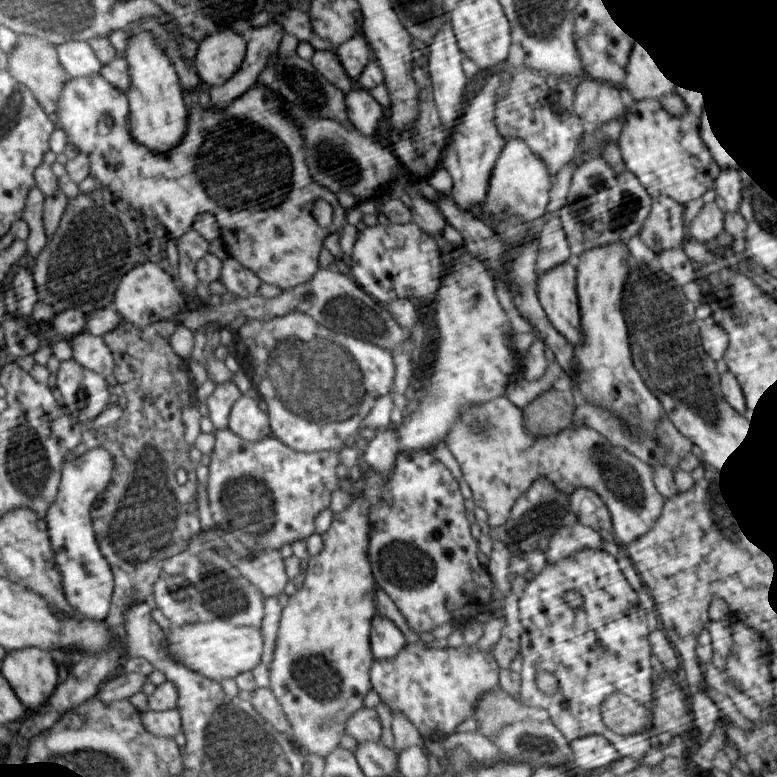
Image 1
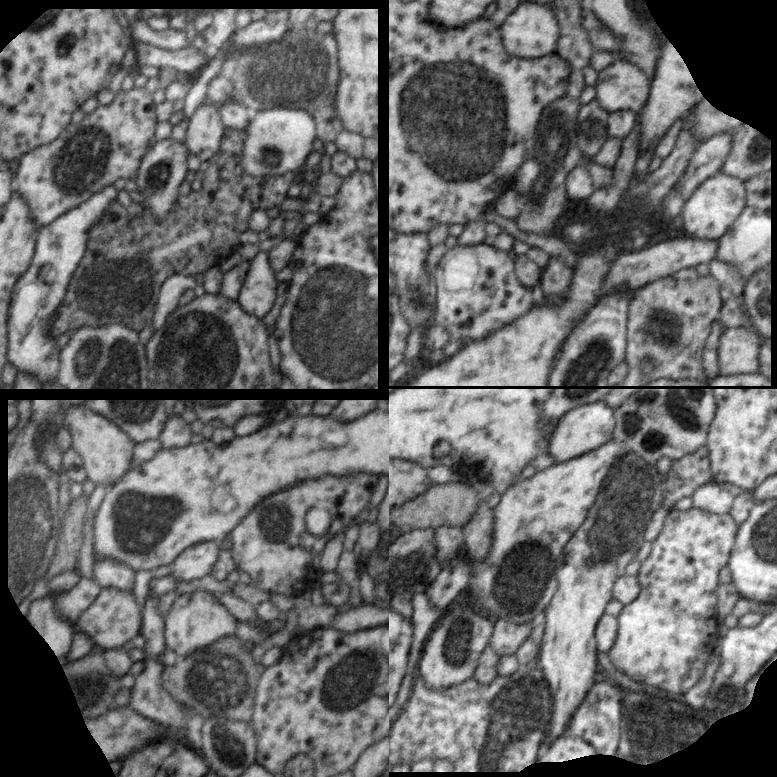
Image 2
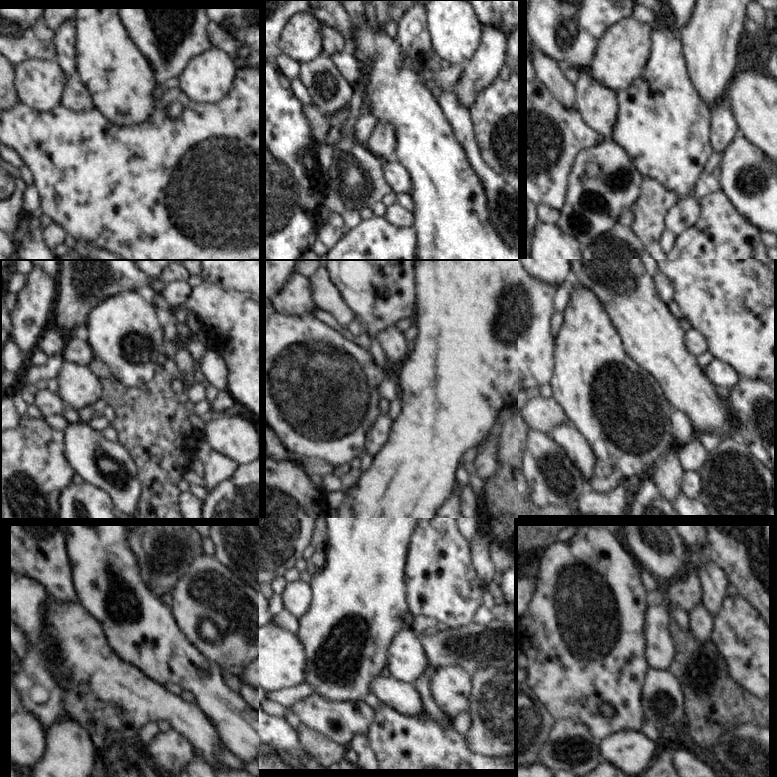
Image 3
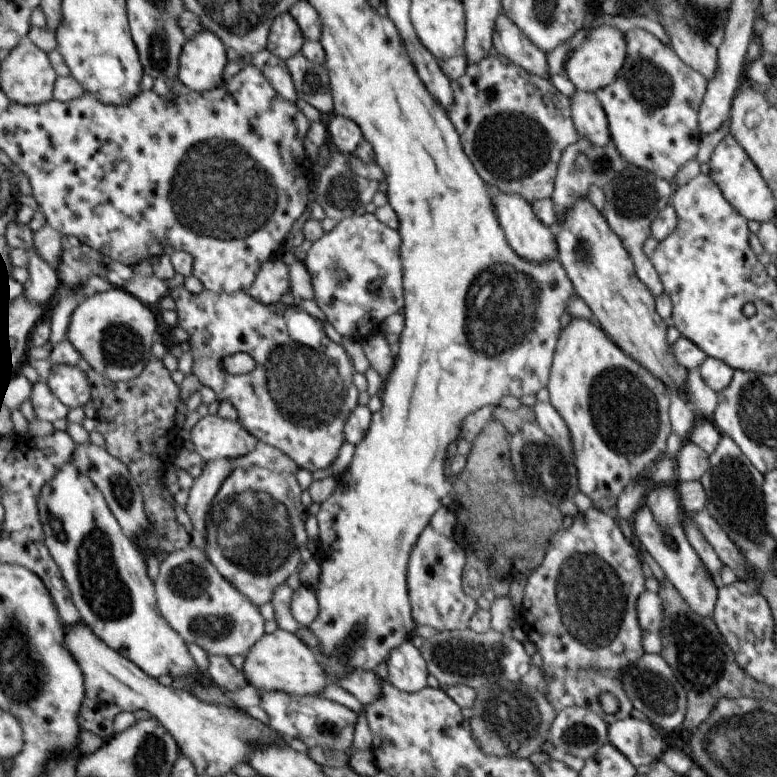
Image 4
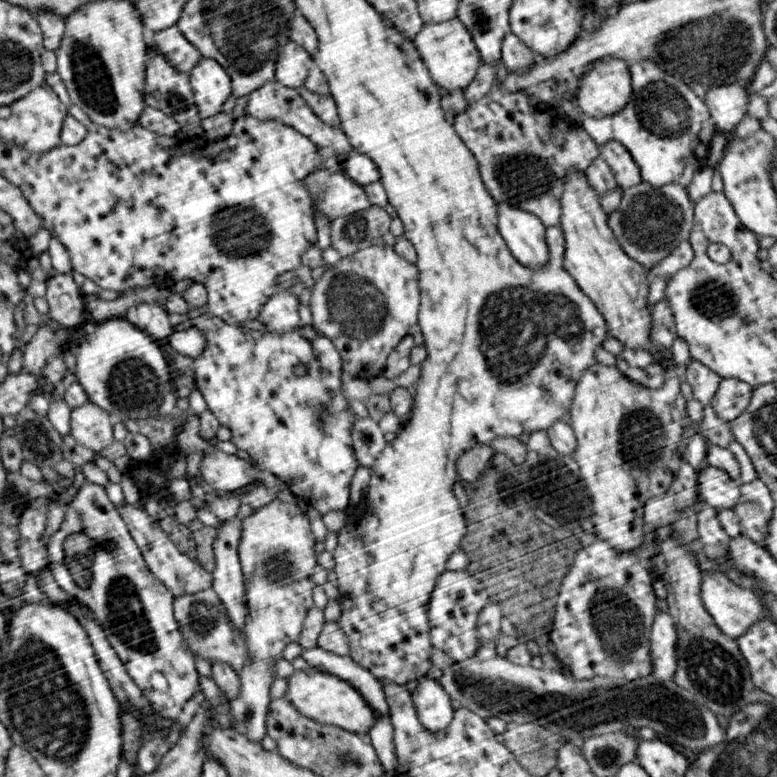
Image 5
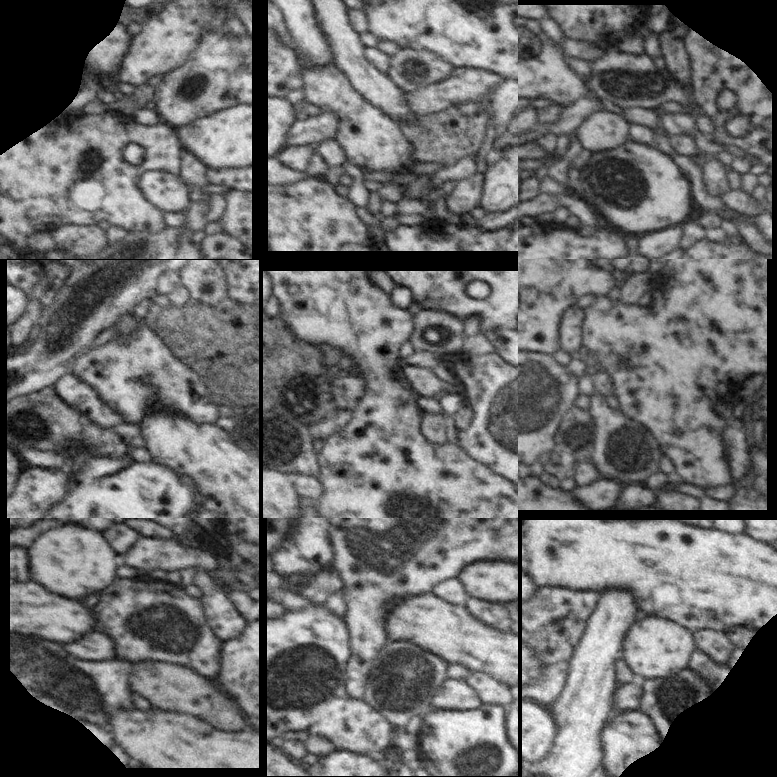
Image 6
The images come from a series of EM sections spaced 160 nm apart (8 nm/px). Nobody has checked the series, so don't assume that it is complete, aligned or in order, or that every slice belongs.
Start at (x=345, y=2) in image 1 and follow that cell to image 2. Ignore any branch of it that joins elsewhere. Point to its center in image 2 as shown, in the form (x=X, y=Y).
(x=620, y=86)

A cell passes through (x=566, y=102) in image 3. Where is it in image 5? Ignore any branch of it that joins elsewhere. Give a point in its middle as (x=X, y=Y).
(x=518, y=58)

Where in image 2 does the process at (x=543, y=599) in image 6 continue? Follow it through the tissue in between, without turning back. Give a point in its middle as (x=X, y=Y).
(x=670, y=320)

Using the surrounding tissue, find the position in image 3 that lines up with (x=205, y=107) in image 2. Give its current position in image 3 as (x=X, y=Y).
(x=70, y=369)

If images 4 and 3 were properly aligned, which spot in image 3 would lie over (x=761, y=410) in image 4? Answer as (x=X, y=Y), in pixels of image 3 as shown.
(x=757, y=406)

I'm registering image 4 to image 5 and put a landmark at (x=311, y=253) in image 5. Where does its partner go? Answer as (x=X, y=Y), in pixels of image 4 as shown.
(x=289, y=219)

